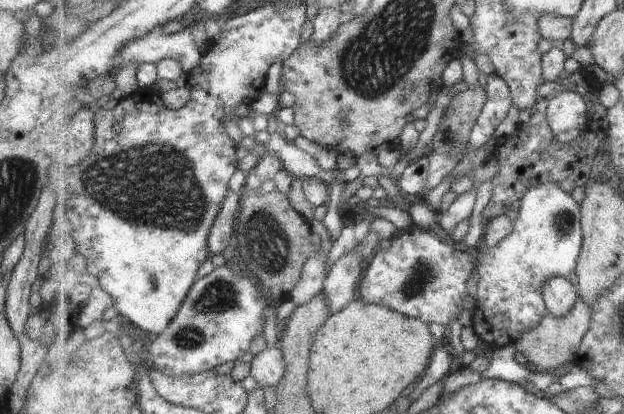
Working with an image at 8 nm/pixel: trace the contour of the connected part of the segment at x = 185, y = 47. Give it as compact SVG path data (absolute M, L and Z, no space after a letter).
M187 26L177 33L166 34L162 31L161 27L155 28L145 37L139 38L138 40L132 41L126 45L126 47L122 50L122 53L114 61L115 70L129 62L137 62L139 65L141 63L157 63L162 59L171 58L182 63L185 72L188 73L199 65L204 54L201 53L198 48L198 43L194 38L192 29L193 27Z

